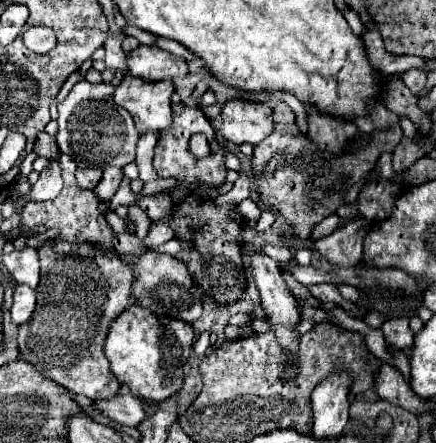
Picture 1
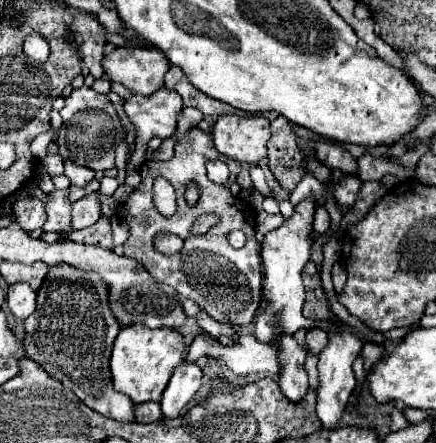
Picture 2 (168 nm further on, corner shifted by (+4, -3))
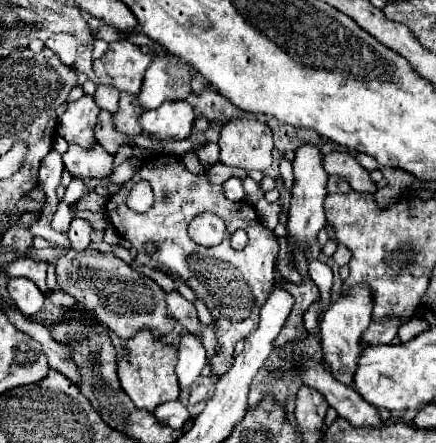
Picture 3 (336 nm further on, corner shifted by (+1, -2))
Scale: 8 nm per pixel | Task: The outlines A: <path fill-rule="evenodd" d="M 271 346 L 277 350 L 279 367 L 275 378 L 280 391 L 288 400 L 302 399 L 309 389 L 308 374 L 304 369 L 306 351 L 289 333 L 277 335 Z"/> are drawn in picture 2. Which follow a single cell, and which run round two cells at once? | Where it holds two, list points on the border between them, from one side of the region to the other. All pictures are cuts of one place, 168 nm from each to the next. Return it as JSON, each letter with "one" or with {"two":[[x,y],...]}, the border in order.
{"A":"one"}

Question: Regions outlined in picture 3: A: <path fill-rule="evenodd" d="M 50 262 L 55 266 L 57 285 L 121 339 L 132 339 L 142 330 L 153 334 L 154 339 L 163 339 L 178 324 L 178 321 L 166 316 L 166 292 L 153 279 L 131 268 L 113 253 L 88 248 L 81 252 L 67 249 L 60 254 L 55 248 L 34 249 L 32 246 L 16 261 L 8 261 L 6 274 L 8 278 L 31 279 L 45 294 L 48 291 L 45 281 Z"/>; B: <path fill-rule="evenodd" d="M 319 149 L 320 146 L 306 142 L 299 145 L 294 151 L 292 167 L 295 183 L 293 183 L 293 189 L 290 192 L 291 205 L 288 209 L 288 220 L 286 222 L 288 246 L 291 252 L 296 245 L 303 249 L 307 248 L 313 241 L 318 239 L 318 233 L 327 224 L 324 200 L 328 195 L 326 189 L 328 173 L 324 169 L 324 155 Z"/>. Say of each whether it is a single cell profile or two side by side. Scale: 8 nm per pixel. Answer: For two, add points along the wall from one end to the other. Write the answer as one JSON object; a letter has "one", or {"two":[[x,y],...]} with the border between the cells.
{"A":{"two":[[22,255],[30,255],[33,258],[48,262]]},"B":"one"}

